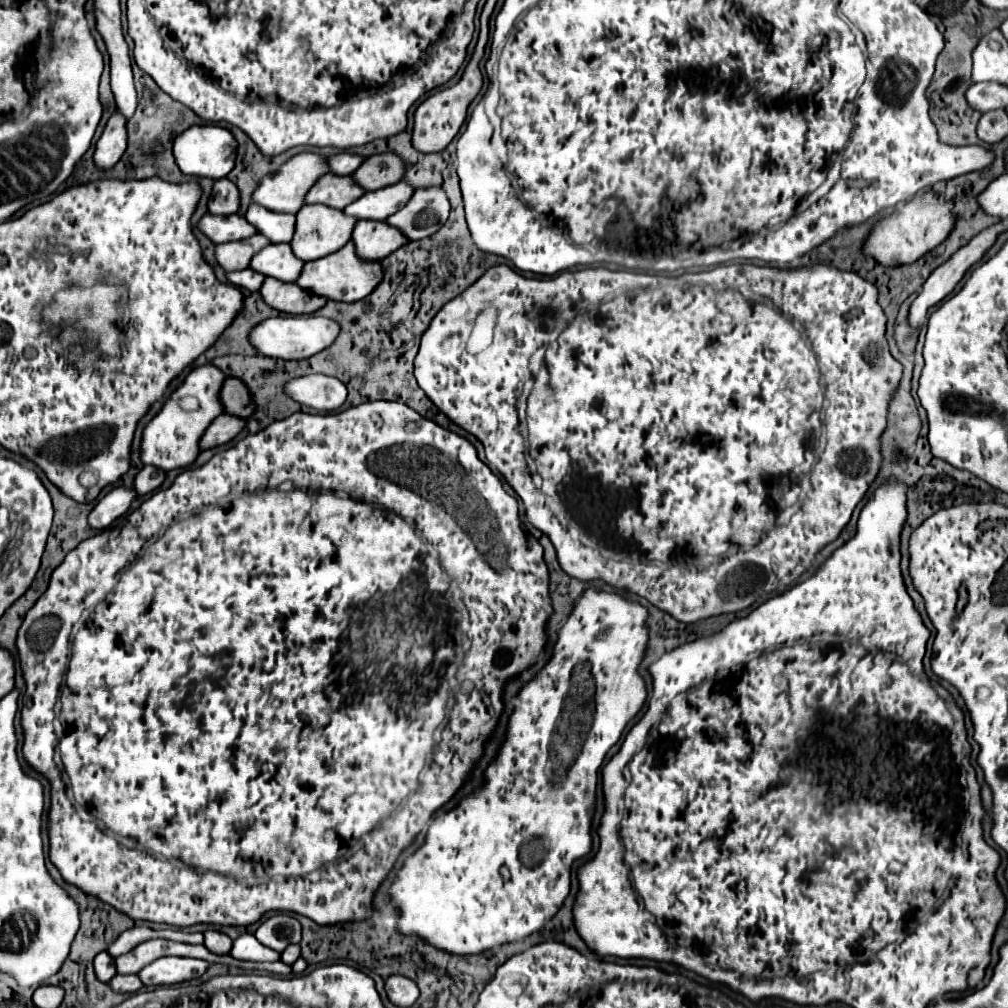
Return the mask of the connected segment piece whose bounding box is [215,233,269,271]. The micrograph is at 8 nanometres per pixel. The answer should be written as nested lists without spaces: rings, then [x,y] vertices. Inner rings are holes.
[[[257,233],[243,241],[231,241],[231,243],[217,245],[215,255],[225,271],[241,271],[241,269],[247,269],[253,255],[261,251],[261,247],[267,247],[267,245],[269,241],[261,233]]]

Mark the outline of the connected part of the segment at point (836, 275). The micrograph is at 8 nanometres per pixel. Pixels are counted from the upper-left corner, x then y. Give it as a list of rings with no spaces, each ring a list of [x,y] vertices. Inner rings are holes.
[[[749,263],[747,265],[729,265],[729,267],[721,265],[721,267],[715,267],[713,271],[695,273],[695,275],[687,273],[675,277],[675,279],[665,279],[661,287],[655,287],[655,285],[649,287],[647,275],[631,273],[625,269],[611,271],[605,267],[589,267],[589,269],[581,269],[581,271],[565,271],[561,275],[547,277],[547,279],[527,279],[527,277],[515,273],[509,265],[495,265],[485,275],[481,275],[481,279],[477,279],[471,287],[467,287],[455,299],[445,303],[441,307],[441,311],[431,319],[431,325],[423,333],[419,353],[415,357],[415,379],[417,379],[419,387],[427,393],[427,397],[439,407],[441,413],[445,413],[453,423],[457,423],[461,429],[475,435],[483,443],[487,461],[497,467],[497,471],[507,479],[507,483],[521,498],[523,505],[525,505],[525,511],[527,511],[529,523],[551,539],[551,543],[557,549],[559,565],[567,575],[573,575],[579,581],[601,579],[615,589],[625,589],[629,593],[635,593],[635,595],[647,599],[651,605],[669,613],[673,619],[677,619],[681,623],[695,623],[699,619],[747,609],[747,607],[751,607],[751,603],[755,603],[761,597],[761,593],[771,593],[779,587],[787,587],[787,585],[795,583],[811,567],[815,555],[827,543],[835,541],[839,537],[839,533],[843,531],[843,527],[849,523],[853,509],[865,497],[869,485],[875,481],[875,477],[881,469],[883,457],[879,451],[879,445],[881,445],[879,437],[883,435],[883,429],[887,427],[889,403],[893,401],[893,395],[899,387],[899,379],[903,373],[903,365],[899,361],[891,359],[889,343],[885,339],[885,325],[887,325],[887,319],[885,319],[885,313],[881,311],[881,307],[877,303],[877,287],[873,287],[873,283],[861,279],[855,273],[839,271],[835,267],[821,265],[821,263],[809,265],[809,267],[799,267],[799,269],[797,267],[795,269],[757,267],[757,265],[749,265]],[[585,303],[593,303],[593,307],[597,303],[599,305],[595,309],[585,309],[581,315],[577,315],[581,311],[581,307],[585,307]],[[489,305],[495,305],[499,309],[495,339],[483,351],[483,355],[465,355],[467,353],[465,343],[473,331],[475,317],[479,315],[479,311],[483,311]],[[557,319],[569,319],[569,325],[561,331],[559,339],[555,343],[551,343],[545,351],[545,363],[547,363],[545,367],[547,367],[549,379],[545,381],[545,385],[535,385],[527,397],[527,429],[529,429],[529,455],[533,457],[541,475],[561,473],[561,477],[563,477],[563,473],[565,473],[565,477],[569,477],[569,473],[571,473],[571,479],[577,479],[579,471],[583,471],[581,477],[583,477],[585,487],[577,487],[577,495],[569,495],[569,499],[565,499],[565,507],[567,507],[569,515],[566,513],[561,520],[555,519],[553,513],[549,513],[549,509],[545,507],[543,493],[533,484],[527,463],[523,459],[523,451],[525,451],[523,439],[515,431],[515,427],[517,427],[515,399],[519,397],[525,381],[529,379],[529,357],[539,345],[543,345],[545,337],[549,337],[549,333],[553,333],[557,329]],[[505,331],[509,331],[511,335],[505,337],[503,335]],[[812,469],[817,469],[817,485],[813,485],[813,489],[807,493],[803,507],[797,511],[797,515],[791,517],[789,525],[777,527],[775,525],[777,513],[791,507],[801,493],[797,479],[807,475],[807,473],[810,473],[811,477]],[[599,483],[611,485],[611,513],[609,515],[607,515],[607,489],[605,489],[605,495],[601,495]],[[617,539],[625,539],[625,543],[633,543],[635,547],[627,545],[627,551],[621,550],[617,547]],[[640,553],[645,555],[645,561],[640,559]],[[629,555],[635,555],[635,565],[628,563]],[[671,555],[673,555],[673,565],[669,565],[669,569],[661,569],[659,565],[651,563],[651,561],[669,563]]]

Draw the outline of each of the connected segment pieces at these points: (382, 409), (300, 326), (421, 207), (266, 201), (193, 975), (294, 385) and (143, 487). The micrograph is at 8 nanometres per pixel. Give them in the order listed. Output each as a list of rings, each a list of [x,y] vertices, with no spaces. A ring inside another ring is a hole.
[[[373,401],[373,403],[363,403],[363,405],[357,405],[357,407],[351,407],[351,409],[345,409],[345,411],[341,411],[341,413],[329,413],[329,415],[309,415],[309,413],[301,413],[301,411],[297,411],[297,413],[293,413],[293,415],[291,415],[291,417],[287,417],[287,419],[281,419],[281,421],[275,421],[275,423],[271,423],[271,425],[269,425],[269,427],[267,427],[267,429],[263,429],[263,431],[259,431],[259,433],[255,433],[255,435],[247,435],[247,437],[245,437],[245,439],[241,439],[241,441],[239,441],[239,443],[237,443],[237,445],[233,445],[233,447],[229,447],[229,449],[227,449],[227,451],[221,451],[221,453],[217,453],[217,455],[213,455],[213,457],[211,457],[211,461],[209,461],[209,463],[205,463],[205,465],[203,465],[203,467],[199,467],[199,469],[187,469],[187,471],[183,471],[183,473],[181,473],[181,475],[177,475],[177,479],[175,479],[175,481],[173,481],[173,485],[171,485],[171,487],[169,487],[169,489],[163,489],[163,491],[157,491],[157,493],[153,493],[153,495],[151,495],[151,497],[149,497],[149,499],[147,499],[147,501],[143,501],[143,505],[141,505],[141,507],[139,507],[139,509],[137,509],[137,511],[133,511],[133,513],[131,513],[131,515],[127,515],[127,523],[125,523],[125,525],[123,525],[123,527],[111,527],[111,529],[105,529],[105,531],[101,531],[101,533],[99,533],[99,535],[95,535],[95,537],[91,537],[91,539],[87,539],[87,541],[85,541],[85,543],[81,543],[81,545],[77,545],[77,547],[75,547],[75,549],[73,549],[73,551],[71,551],[71,553],[69,553],[69,555],[67,555],[67,557],[65,557],[65,561],[63,561],[63,563],[61,563],[61,565],[59,565],[59,567],[57,567],[57,569],[55,569],[55,571],[53,571],[53,573],[51,573],[51,579],[49,579],[49,587],[47,587],[47,591],[45,591],[45,593],[43,593],[43,595],[41,595],[41,597],[39,597],[39,599],[37,599],[37,603],[35,603],[35,605],[33,605],[33,607],[31,607],[31,609],[29,609],[29,611],[27,611],[27,613],[25,613],[25,619],[23,619],[23,623],[21,623],[21,627],[19,627],[19,635],[17,635],[17,641],[15,641],[15,647],[17,647],[17,653],[19,653],[19,663],[21,663],[21,669],[23,669],[23,679],[25,679],[25,699],[23,699],[23,709],[21,709],[21,727],[23,727],[23,737],[25,737],[25,739],[23,739],[23,757],[25,757],[25,761],[27,761],[27,763],[29,763],[29,765],[31,765],[31,767],[33,767],[33,769],[35,769],[35,771],[37,771],[37,773],[41,773],[41,775],[43,775],[43,777],[45,777],[45,779],[47,779],[47,781],[49,781],[49,783],[51,783],[51,809],[49,809],[49,815],[47,815],[47,829],[49,829],[49,859],[51,859],[51,863],[53,863],[53,865],[55,865],[55,867],[57,867],[57,869],[59,869],[59,873],[61,873],[61,877],[63,877],[63,879],[65,879],[65,883],[69,883],[69,885],[75,885],[75,887],[79,887],[79,889],[81,889],[81,891],[85,891],[85,895],[93,895],[93,897],[97,897],[97,899],[101,899],[101,901],[103,901],[103,903],[109,903],[109,905],[111,905],[111,907],[115,907],[115,909],[117,909],[117,911],[121,911],[121,913],[127,913],[127,915],[131,915],[131,919],[135,919],[135,921],[137,921],[137,919],[141,919],[141,921],[151,921],[151,923],[167,923],[167,925],[175,925],[175,927],[191,927],[191,925],[197,925],[197,923],[205,923],[205,925],[211,925],[211,923],[213,923],[213,925],[223,925],[223,927],[239,927],[239,925],[241,925],[241,927],[247,927],[247,925],[251,925],[251,923],[255,923],[255,921],[259,921],[259,919],[261,919],[261,917],[263,917],[263,915],[265,915],[265,913],[269,913],[269,911],[291,911],[291,913],[299,913],[299,915],[305,915],[305,917],[309,917],[309,919],[313,919],[313,921],[315,921],[315,923],[321,923],[321,925],[325,925],[325,923],[333,923],[333,925],[335,925],[335,923],[347,923],[347,921],[361,921],[361,919],[369,919],[369,917],[371,917],[371,915],[373,915],[373,895],[375,895],[375,891],[377,891],[377,887],[379,887],[379,885],[381,885],[381,883],[383,883],[383,879],[385,879],[385,877],[387,877],[387,875],[389,875],[389,871],[391,871],[391,869],[393,869],[393,865],[395,865],[395,863],[397,863],[397,859],[399,859],[399,855],[401,855],[401,851],[403,851],[403,849],[407,849],[407,847],[409,847],[409,845],[411,845],[411,843],[413,843],[413,841],[415,841],[415,839],[417,839],[417,835],[419,835],[419,833],[421,833],[421,831],[423,831],[423,829],[427,829],[427,827],[429,827],[429,825],[430,825],[430,823],[431,823],[431,821],[432,821],[432,820],[431,820],[431,819],[432,819],[432,816],[433,816],[433,815],[434,815],[434,814],[435,814],[435,812],[436,812],[436,811],[438,811],[438,809],[441,809],[441,807],[443,807],[443,805],[445,805],[445,803],[447,803],[447,801],[449,801],[449,799],[451,799],[451,797],[453,797],[453,795],[455,795],[455,793],[457,793],[457,791],[459,791],[459,789],[461,789],[461,787],[463,787],[463,785],[465,785],[465,781],[469,781],[469,779],[471,779],[471,773],[473,773],[473,767],[475,767],[475,765],[477,765],[477,761],[479,761],[479,759],[481,759],[481,757],[483,757],[483,751],[485,751],[485,743],[487,743],[487,741],[489,741],[489,739],[491,739],[491,735],[493,735],[493,732],[494,732],[494,730],[495,730],[495,728],[496,728],[496,725],[497,725],[497,722],[498,722],[498,719],[499,719],[499,715],[501,715],[501,711],[503,711],[503,701],[501,701],[501,695],[503,695],[503,687],[505,687],[505,683],[507,683],[507,681],[509,681],[509,679],[513,679],[513,677],[517,677],[517,675],[521,675],[521,673],[523,673],[523,671],[527,671],[527,669],[529,669],[529,667],[531,667],[531,665],[535,665],[535,663],[537,663],[537,661],[539,661],[539,659],[541,659],[541,653],[543,653],[543,649],[545,649],[545,643],[547,643],[547,633],[545,633],[545,627],[547,627],[547,621],[549,621],[549,617],[551,617],[551,613],[553,613],[553,607],[551,607],[551,599],[549,599],[549,571],[547,571],[547,565],[545,565],[545,561],[543,561],[543,547],[541,547],[541,543],[539,543],[539,541],[537,541],[537,539],[535,539],[535,537],[533,537],[533,535],[529,535],[529,533],[527,533],[527,531],[525,531],[525,529],[523,529],[523,527],[521,527],[521,519],[519,519],[519,505],[517,505],[517,499],[515,499],[515,497],[511,497],[511,495],[509,495],[509,493],[507,493],[507,491],[505,491],[505,489],[503,489],[503,485],[501,485],[501,481],[499,481],[499,477],[495,477],[495,475],[493,475],[493,473],[491,473],[491,469],[489,469],[489,467],[487,467],[487,465],[485,465],[485,463],[483,463],[483,461],[481,461],[481,459],[479,459],[479,457],[477,457],[477,449],[475,449],[475,447],[473,447],[473,445],[471,445],[471,443],[469,443],[469,441],[467,441],[467,439],[465,439],[465,437],[459,437],[459,435],[455,435],[455,433],[451,433],[451,431],[447,431],[447,429],[443,429],[443,427],[441,427],[441,425],[437,425],[437,423],[435,423],[435,421],[429,421],[429,419],[425,419],[425,417],[421,417],[421,415],[419,415],[419,413],[417,413],[417,411],[413,411],[413,409],[411,409],[411,407],[407,407],[407,405],[403,405],[403,403],[397,403],[397,401]],[[285,481],[293,481],[293,485],[295,485],[295,489],[293,489],[293,491],[291,491],[291,493],[281,493],[281,491],[279,491],[279,489],[277,489],[277,487],[279,487],[279,485],[281,485],[281,483],[285,483]],[[233,491],[243,491],[243,493],[241,493],[241,495],[239,495],[239,497],[237,497],[237,499],[233,499],[233,501],[231,501],[231,503],[229,503],[229,505],[225,505],[225,507],[221,507],[221,505],[219,505],[219,503],[217,503],[217,501],[219,501],[219,499],[221,499],[221,497],[227,497],[227,495],[231,495],[231,493],[233,493]],[[181,511],[185,511],[185,515],[189,515],[189,517],[187,517],[187,519],[181,519],[181,521],[175,521],[175,519],[177,519],[177,515],[179,515],[179,513],[181,513]],[[161,525],[165,525],[165,533],[163,533],[163,537],[159,537],[159,539],[157,539],[157,541],[155,541],[155,543],[153,543],[153,545],[151,545],[151,547],[149,547],[149,549],[147,549],[147,553],[143,553],[143,555],[139,555],[139,559],[137,559],[137,553],[139,553],[139,551],[141,551],[141,547],[143,547],[143,545],[145,545],[145,541],[147,541],[147,539],[149,539],[149,537],[151,537],[151,535],[153,535],[153,533],[157,533],[157,531],[159,531],[159,529],[161,529]],[[419,551],[421,551],[421,555],[420,555],[420,556],[419,556],[419,557],[418,557],[418,558],[419,558],[419,561],[421,561],[421,562],[422,562],[422,563],[423,563],[423,566],[424,566],[424,567],[425,567],[425,574],[426,574],[426,573],[429,573],[429,575],[430,575],[430,576],[432,576],[432,575],[433,575],[433,574],[436,574],[436,575],[438,575],[438,574],[437,574],[437,573],[439,573],[439,572],[440,572],[440,571],[441,571],[441,569],[442,569],[442,570],[443,570],[443,571],[447,571],[447,574],[448,574],[448,576],[449,576],[449,578],[450,578],[450,585],[453,585],[453,589],[459,589],[459,593],[461,593],[461,602],[463,602],[463,604],[464,604],[464,605],[465,605],[465,607],[466,607],[466,609],[467,609],[467,610],[468,610],[468,613],[469,613],[469,616],[470,616],[470,621],[471,621],[471,623],[470,623],[470,628],[469,628],[469,631],[468,631],[468,632],[469,632],[469,633],[470,633],[470,634],[471,634],[471,635],[472,635],[472,645],[471,645],[471,648],[470,648],[470,649],[469,649],[469,651],[467,651],[467,655],[465,655],[465,659],[463,659],[463,665],[461,665],[461,667],[459,667],[459,673],[456,673],[456,676],[455,676],[455,677],[456,677],[456,679],[457,679],[457,682],[458,682],[458,683],[457,683],[457,685],[456,685],[456,688],[445,688],[445,687],[443,687],[443,685],[442,685],[442,684],[441,684],[441,683],[445,683],[445,681],[441,681],[441,679],[439,679],[439,675],[437,675],[437,671],[435,671],[435,669],[433,669],[433,651],[431,651],[431,637],[429,637],[429,633],[449,633],[449,627],[447,627],[447,625],[449,625],[449,619],[453,619],[453,631],[455,631],[455,621],[457,621],[457,601],[459,601],[459,597],[451,597],[451,591],[449,591],[449,589],[448,589],[448,590],[447,590],[447,593],[437,593],[437,591],[431,591],[431,589],[429,589],[429,585],[427,585],[427,581],[425,581],[425,575],[423,575],[423,573],[417,573],[417,575],[419,575],[419,579],[413,579],[413,567],[411,567],[411,559],[413,559],[413,557],[415,557],[415,553],[419,553]],[[377,589],[379,589],[379,607],[381,607],[381,611],[379,611],[379,627],[377,627],[377,597],[375,597],[375,595],[377,595]],[[84,609],[91,609],[91,613],[89,613],[89,617],[87,617],[87,619],[85,619],[85,623],[83,623],[83,625],[87,625],[87,627],[89,627],[89,629],[87,629],[87,631],[89,631],[89,635],[87,635],[87,633],[85,633],[85,631],[83,631],[83,633],[79,633],[79,635],[77,635],[77,637],[75,637],[75,639],[73,639],[73,645],[71,645],[71,631],[73,631],[73,625],[75,625],[75,623],[77,623],[77,621],[79,621],[79,617],[81,617],[81,614],[82,614],[82,610],[84,610]],[[68,663],[69,663],[69,673],[67,673],[67,679],[65,679],[65,685],[67,685],[67,691],[69,691],[69,697],[67,697],[67,699],[65,699],[65,703],[63,703],[63,709],[61,709],[61,715],[59,715],[59,721],[61,721],[61,723],[63,723],[63,729],[65,729],[65,735],[63,735],[63,737],[61,737],[61,741],[59,741],[59,751],[61,751],[61,761],[63,761],[63,767],[65,767],[65,773],[67,773],[67,777],[69,777],[69,781],[71,781],[71,787],[73,787],[73,795],[75,795],[75,801],[77,801],[77,807],[75,807],[75,805],[74,805],[74,804],[73,804],[73,803],[72,803],[72,802],[71,802],[71,801],[69,801],[69,799],[67,799],[67,795],[65,795],[65,785],[63,785],[63,781],[61,781],[61,777],[59,777],[59,771],[57,771],[57,767],[55,767],[55,761],[53,761],[53,754],[54,754],[54,751],[55,751],[55,748],[56,748],[56,746],[57,746],[57,744],[58,744],[58,738],[57,738],[57,737],[55,737],[55,731],[54,731],[54,727],[53,727],[53,720],[54,720],[54,718],[55,718],[55,717],[56,717],[56,715],[55,715],[55,713],[54,713],[54,706],[55,706],[55,704],[56,704],[56,702],[57,702],[57,700],[58,700],[58,698],[59,698],[59,692],[60,692],[60,690],[59,690],[59,685],[61,685],[61,679],[63,679],[63,675],[65,675],[65,671],[67,671],[67,667],[68,667]],[[489,676],[490,676],[490,677],[491,677],[491,691],[485,691],[485,695],[481,695],[481,689],[482,689],[482,688],[483,688],[483,690],[485,690],[485,689],[484,689],[484,688],[486,688],[486,687],[485,687],[485,683],[484,683],[484,681],[489,681]],[[313,871],[319,871],[319,873],[317,873],[317,877],[315,877],[315,879],[313,879],[313,877],[307,877],[307,875],[309,875],[309,873],[313,873]]]
[[[297,315],[297,317],[271,317],[271,319],[265,319],[263,323],[259,323],[253,329],[249,339],[257,347],[259,353],[263,353],[267,357],[291,361],[291,359],[307,359],[307,357],[327,349],[337,339],[339,329],[341,327],[339,327],[337,321],[317,317],[317,315],[311,315],[311,317],[303,317],[303,315]]]
[[[421,187],[387,223],[401,229],[407,239],[425,239],[445,225],[449,211],[449,199],[441,187]]]
[[[299,153],[295,157],[291,157],[275,175],[267,175],[263,177],[261,185],[257,187],[257,191],[253,193],[253,201],[271,209],[271,211],[279,211],[279,213],[297,213],[303,205],[305,205],[305,195],[309,191],[309,187],[313,187],[313,183],[319,179],[319,175],[329,173],[329,159],[317,153]]]
[[[161,957],[147,967],[143,967],[137,975],[145,985],[177,985],[183,981],[199,979],[207,971],[209,963],[201,959],[189,957]]]
[[[307,375],[287,383],[287,395],[301,405],[309,405],[317,411],[333,411],[345,403],[347,387],[329,375]]]
[[[145,465],[137,477],[135,477],[135,489],[139,495],[147,495],[151,491],[155,491],[165,479],[165,473],[153,465]]]

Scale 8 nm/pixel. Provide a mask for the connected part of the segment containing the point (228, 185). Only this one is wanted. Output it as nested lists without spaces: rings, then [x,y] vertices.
[[[221,179],[213,185],[213,195],[207,203],[209,213],[231,215],[239,211],[239,191],[229,179]]]

